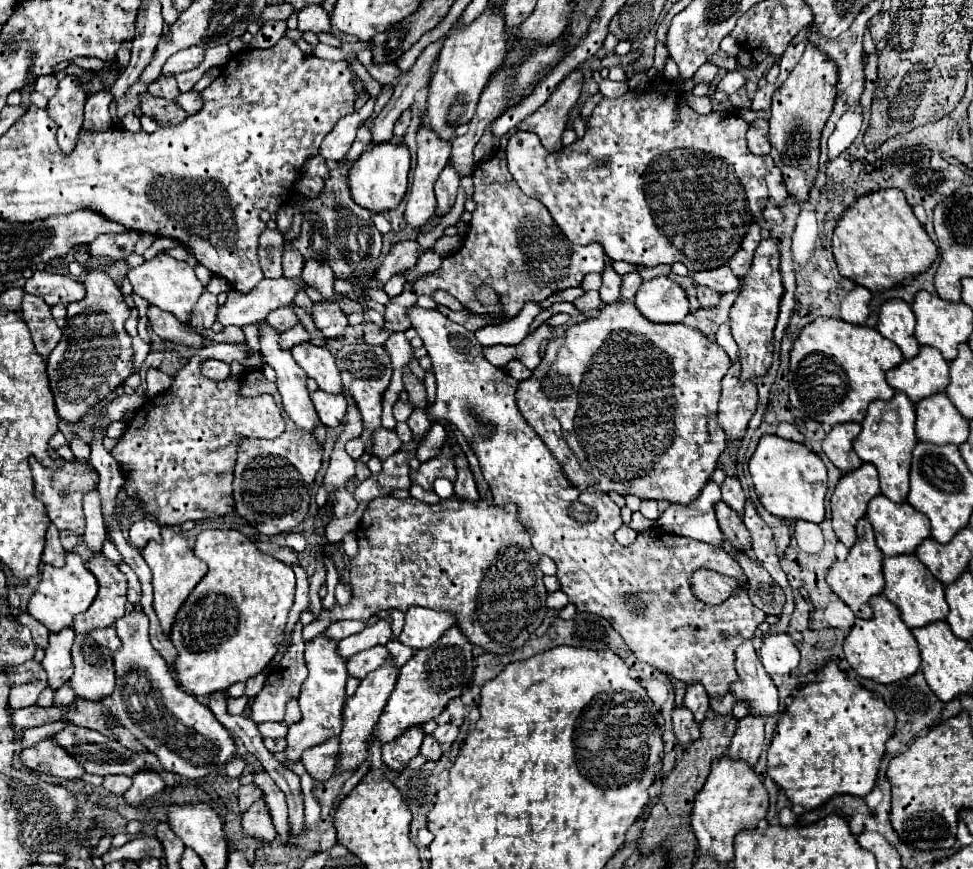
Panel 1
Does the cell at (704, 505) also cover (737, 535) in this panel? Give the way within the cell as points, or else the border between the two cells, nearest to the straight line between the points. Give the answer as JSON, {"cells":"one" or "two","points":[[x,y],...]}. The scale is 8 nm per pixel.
{"cells":"two","points":[[721,499],[716,504],[715,509],[716,518],[718,524],[720,525],[720,530],[724,535],[725,541]]}

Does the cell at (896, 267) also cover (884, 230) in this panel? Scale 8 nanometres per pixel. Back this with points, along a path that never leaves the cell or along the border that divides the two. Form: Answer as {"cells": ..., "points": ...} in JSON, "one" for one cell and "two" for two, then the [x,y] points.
{"cells":"one","points":[[889,249]]}

